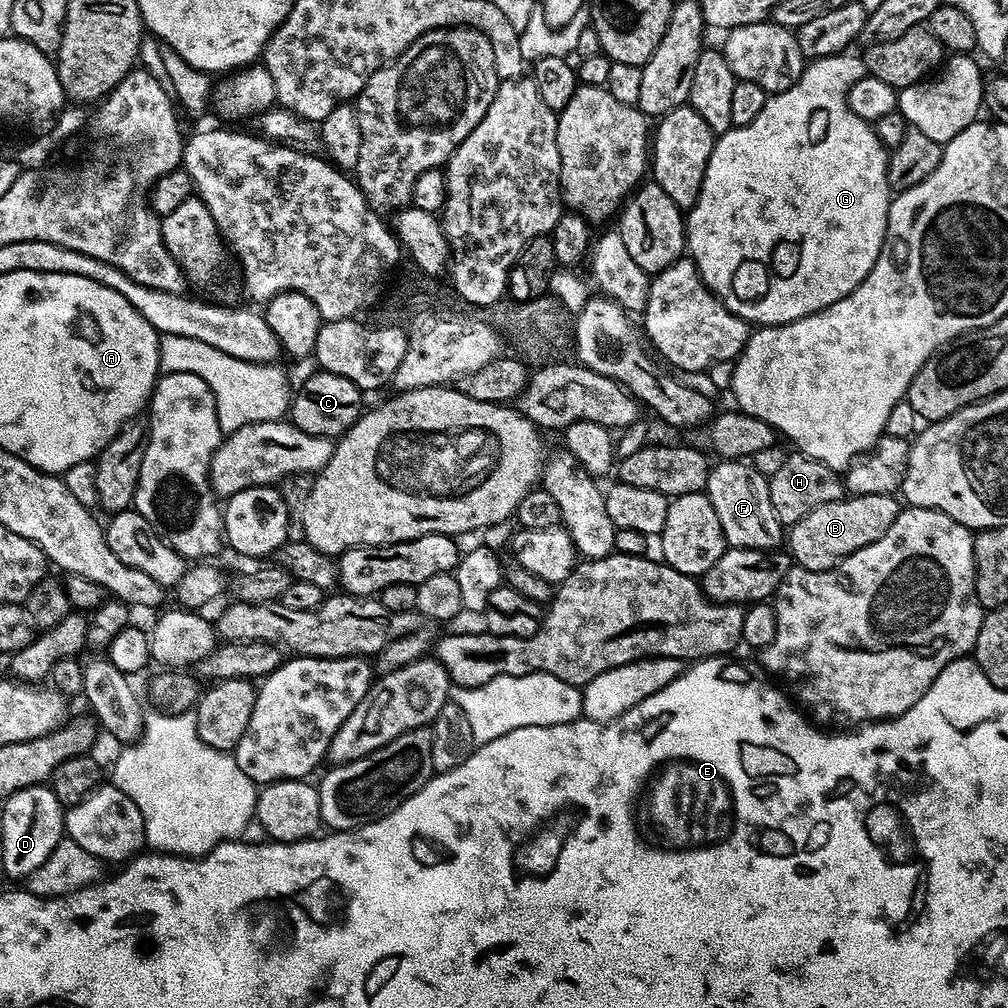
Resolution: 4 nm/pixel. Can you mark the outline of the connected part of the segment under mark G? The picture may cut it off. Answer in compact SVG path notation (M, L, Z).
M816 58L811 61L810 66L805 67L804 75L794 86L790 86L787 92L777 92L769 95L766 106L762 110L762 114L758 114L758 118L754 118L754 122L750 122L746 127L723 133L722 138L717 139L716 149L710 154L710 162L708 163L708 174L702 182L702 190L698 194L698 202L694 202L692 208L687 209L687 217L689 220L686 224L686 232L690 237L690 243L687 245L686 252L690 259L695 262L698 274L702 278L702 282L715 296L721 300L726 306L726 310L730 310L738 318L742 318L750 326L767 326L769 324L785 324L791 320L798 318L806 318L810 314L814 314L818 310L826 310L826 306L834 306L834 302L838 302L842 298L846 298L846 294L850 294L860 285L866 278L868 270L874 266L876 254L882 250L882 242L884 241L884 225L886 223L886 196L884 200L884 192L886 193L886 159L890 152L883 141L880 140L878 134L870 130L867 123L861 122L858 114L854 114L854 110L848 109L846 106L846 93L851 86L852 81L858 81L868 76L868 67L862 58L856 60L844 60L845 58Z

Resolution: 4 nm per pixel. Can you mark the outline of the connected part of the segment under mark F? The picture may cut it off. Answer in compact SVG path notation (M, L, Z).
M720 460L713 463L708 469L706 494L710 498L710 506L714 506L714 514L718 514L727 547L766 552L779 549L785 543L786 528L781 524L778 514L774 514L768 477L758 474L751 463L743 460Z

